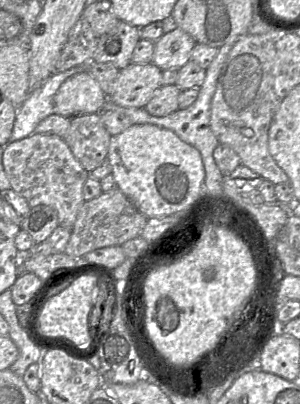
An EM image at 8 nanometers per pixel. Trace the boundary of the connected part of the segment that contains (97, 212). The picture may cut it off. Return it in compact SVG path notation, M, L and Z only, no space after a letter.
M119 189L102 192L96 198L82 203L64 253L72 257L83 257L98 248L121 246L141 235L147 219Z

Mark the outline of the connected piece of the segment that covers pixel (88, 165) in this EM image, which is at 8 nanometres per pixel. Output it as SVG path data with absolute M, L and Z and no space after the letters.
M100 113L70 118L70 126L63 137L74 157L90 172L107 157L111 135L104 127Z

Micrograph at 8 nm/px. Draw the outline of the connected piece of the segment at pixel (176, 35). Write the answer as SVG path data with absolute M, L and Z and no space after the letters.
M178 27L155 42L152 63L162 71L179 70L191 60L196 44L191 35Z

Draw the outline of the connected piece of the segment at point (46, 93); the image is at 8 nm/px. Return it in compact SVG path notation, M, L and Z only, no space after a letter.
M82 64L67 71L53 73L40 86L33 88L23 104L16 108L16 117L9 142L23 139L34 133L37 124L54 113L54 96L69 77L89 72L89 64Z

